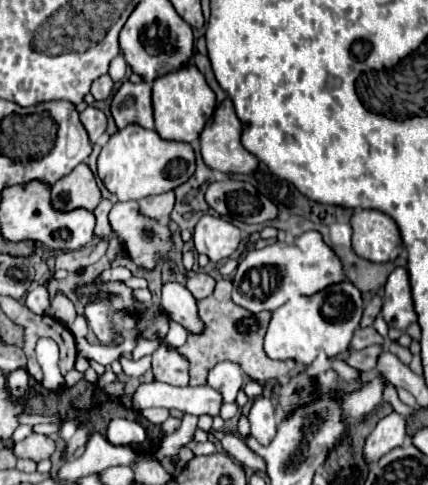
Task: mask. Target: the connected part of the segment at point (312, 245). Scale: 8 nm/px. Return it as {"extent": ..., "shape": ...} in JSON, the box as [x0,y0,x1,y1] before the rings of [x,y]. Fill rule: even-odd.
{"extent":[233,231,347,313],"shape":[[[307,231],[293,243],[277,241],[263,249],[247,251],[233,277],[233,301],[249,309],[251,313],[259,313],[263,309],[275,311],[295,295],[311,297],[319,293],[319,289],[325,289],[327,285],[335,285],[339,281],[347,281],[343,261],[323,241],[323,235],[319,231]]]}

